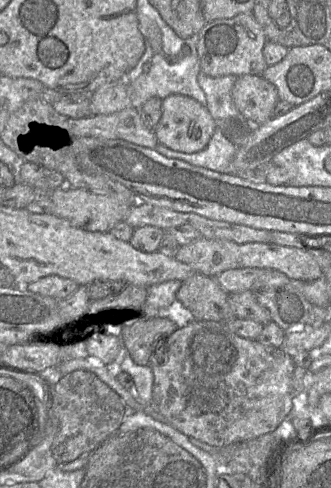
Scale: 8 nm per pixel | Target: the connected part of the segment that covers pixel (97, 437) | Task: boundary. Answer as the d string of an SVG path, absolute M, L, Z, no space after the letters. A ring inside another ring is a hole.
M75 370L52 386L52 415L58 419L52 453L61 464L89 455L115 434L127 416L127 409L121 397L94 373Z

